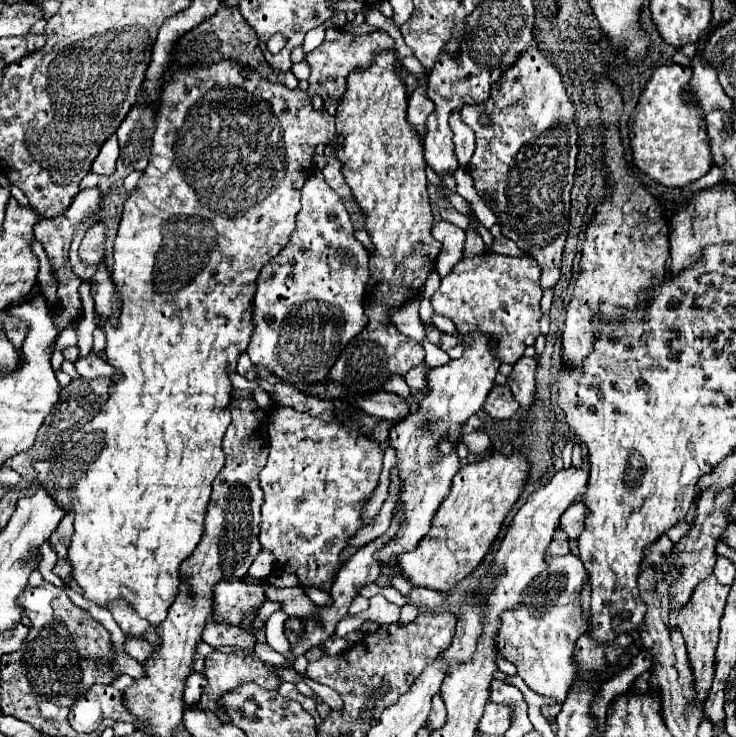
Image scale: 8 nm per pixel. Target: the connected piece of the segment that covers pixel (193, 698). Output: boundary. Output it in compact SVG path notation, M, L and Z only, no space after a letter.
M192 673L184 685L184 693L182 693L182 699L184 699L184 705L188 707L190 703L196 703L202 695L202 689L206 687L206 679L202 673Z

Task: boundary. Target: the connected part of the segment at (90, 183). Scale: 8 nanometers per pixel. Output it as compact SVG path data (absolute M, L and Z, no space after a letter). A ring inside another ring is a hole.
M156 103L154 105L134 105L128 117L122 121L120 129L116 131L120 139L120 157L116 161L116 173L100 181L96 173L88 173L80 187L98 187L100 195L106 195L114 181L124 179L132 171L144 171L148 165L148 155L152 147L152 127L154 127L154 113L156 113Z

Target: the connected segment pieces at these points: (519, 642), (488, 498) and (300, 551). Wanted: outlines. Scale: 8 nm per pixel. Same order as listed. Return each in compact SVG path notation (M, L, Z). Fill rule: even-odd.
M548 557L548 569L530 585L530 595L514 609L500 615L500 629L496 633L496 653L516 665L518 675L538 695L554 699L562 705L570 685L578 675L574 661L576 639L588 631L582 619L580 591L588 573L578 557Z
M490 453L482 461L462 465L452 487L432 517L432 527L414 551L398 555L396 569L414 585L448 593L474 571L500 533L500 527L530 479L530 463L524 453Z
M278 407L270 415L268 441L268 463L260 471L260 487L264 491L260 525L262 549L272 551L276 555L276 561L280 563L278 567L288 573L294 573L302 585L312 585L330 591L334 575L340 569L338 555L346 547L348 537L362 527L360 509L366 499L372 497L378 485L378 475L382 471L384 457L380 445L372 443L368 435L364 435L360 427L352 421L344 421L344 425L324 423L320 419L310 417L308 413L298 413L286 407Z

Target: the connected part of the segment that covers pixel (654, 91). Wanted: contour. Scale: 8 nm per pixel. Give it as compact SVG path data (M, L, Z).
M676 63L656 67L640 95L632 123L632 163L664 187L684 187L694 183L712 167L712 153L708 147L702 111L698 105L688 105L682 97L682 87L688 85L690 75L692 71L688 67Z

